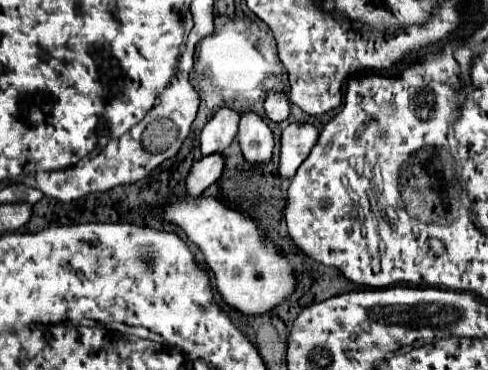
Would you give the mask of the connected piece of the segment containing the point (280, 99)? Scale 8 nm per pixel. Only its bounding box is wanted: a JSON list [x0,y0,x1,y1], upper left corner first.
[263,93,289,123]

